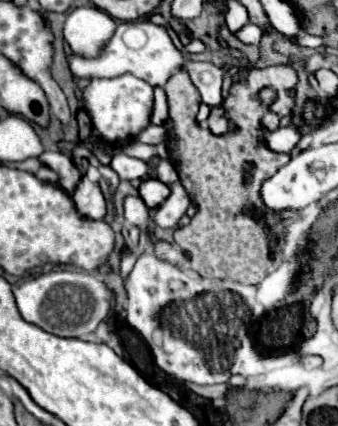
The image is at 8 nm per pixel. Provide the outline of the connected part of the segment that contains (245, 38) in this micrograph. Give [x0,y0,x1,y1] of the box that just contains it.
[234,25,262,45]

